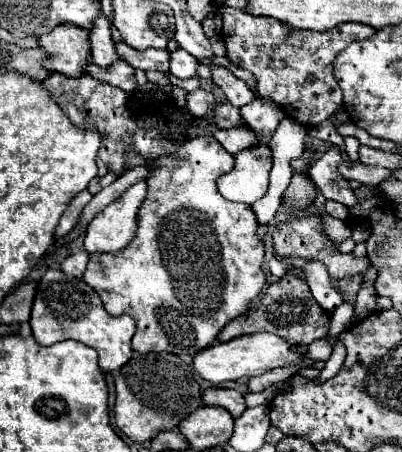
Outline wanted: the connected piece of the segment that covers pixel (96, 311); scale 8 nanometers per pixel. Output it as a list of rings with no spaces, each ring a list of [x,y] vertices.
[[[46,270],[44,278],[38,284],[38,292],[34,298],[32,318],[30,318],[32,334],[42,346],[52,346],[62,340],[78,340],[98,352],[100,370],[112,372],[122,368],[130,356],[130,340],[136,332],[136,322],[130,316],[110,316],[100,296],[80,278],[66,276],[58,270]]]

